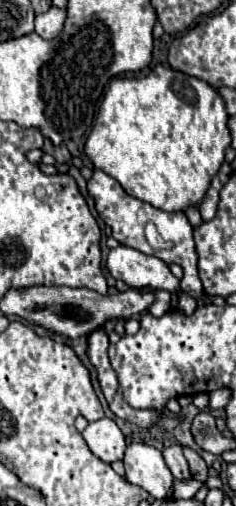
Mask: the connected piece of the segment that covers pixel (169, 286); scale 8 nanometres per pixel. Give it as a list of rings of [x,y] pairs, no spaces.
[[[129,246],[111,250],[107,256],[107,268],[115,280],[123,280],[131,288],[153,288],[154,291],[170,293],[179,289],[180,280],[171,274],[163,260]]]

